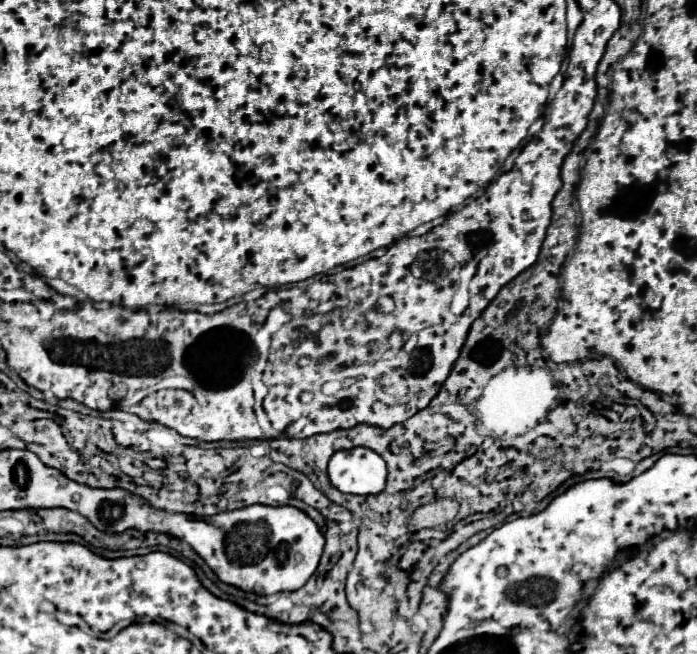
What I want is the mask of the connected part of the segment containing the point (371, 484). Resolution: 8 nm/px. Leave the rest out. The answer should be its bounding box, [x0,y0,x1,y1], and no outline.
[329,448,385,494]

